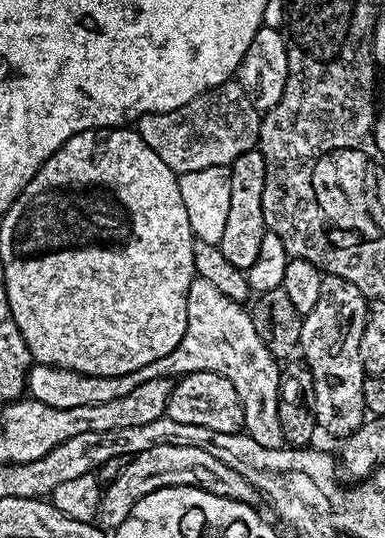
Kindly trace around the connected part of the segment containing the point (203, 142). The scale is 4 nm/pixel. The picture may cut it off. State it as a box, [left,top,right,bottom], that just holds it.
[134,79,262,173]

